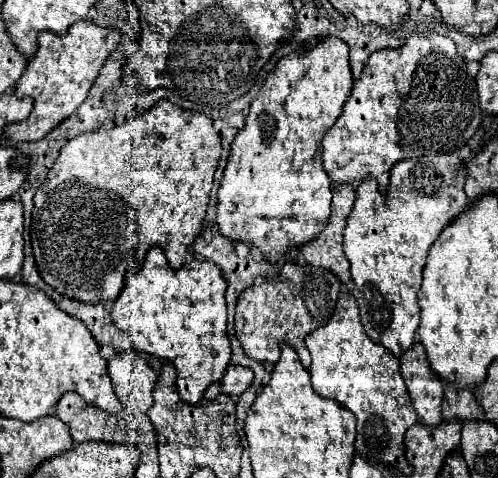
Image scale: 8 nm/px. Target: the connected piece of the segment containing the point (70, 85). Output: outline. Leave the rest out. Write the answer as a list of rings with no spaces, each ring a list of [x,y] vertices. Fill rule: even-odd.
[[[88,19],[70,25],[66,35],[42,31],[38,35],[38,51],[28,61],[14,89],[16,97],[34,97],[34,109],[24,121],[8,123],[6,137],[18,141],[36,141],[44,137],[64,117],[72,115],[78,109],[78,105],[86,99],[88,89],[94,85],[100,67],[104,65],[108,53],[116,49],[120,37],[122,37],[120,29],[100,27]]]

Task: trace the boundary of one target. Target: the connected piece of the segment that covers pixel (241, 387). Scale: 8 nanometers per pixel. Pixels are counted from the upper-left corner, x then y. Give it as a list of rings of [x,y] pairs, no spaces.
[[[228,365],[224,377],[220,381],[214,381],[204,397],[206,399],[216,399],[218,393],[226,393],[226,395],[232,395],[232,397],[238,397],[242,391],[246,391],[250,385],[252,385],[252,379],[254,379],[254,373],[250,367],[242,367],[242,365]]]

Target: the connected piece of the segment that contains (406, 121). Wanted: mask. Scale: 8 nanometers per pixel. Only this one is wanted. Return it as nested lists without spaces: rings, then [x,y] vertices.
[[[434,31],[414,33],[402,47],[378,49],[366,61],[360,79],[354,83],[354,89],[344,103],[342,115],[322,139],[324,169],[336,183],[358,183],[366,175],[372,175],[378,181],[378,189],[384,193],[390,169],[396,161],[436,153],[454,153],[472,139],[480,121],[482,109],[478,103],[476,81],[466,73],[466,61],[458,59],[454,41]]]

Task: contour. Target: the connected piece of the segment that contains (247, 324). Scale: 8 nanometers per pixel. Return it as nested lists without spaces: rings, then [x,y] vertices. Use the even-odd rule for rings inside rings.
[[[286,261],[276,279],[264,279],[244,289],[236,305],[236,335],[250,359],[276,363],[278,345],[286,341],[296,349],[302,365],[310,367],[310,351],[304,347],[304,337],[312,329],[324,325],[332,317],[342,281],[324,267],[300,267],[294,261]]]

